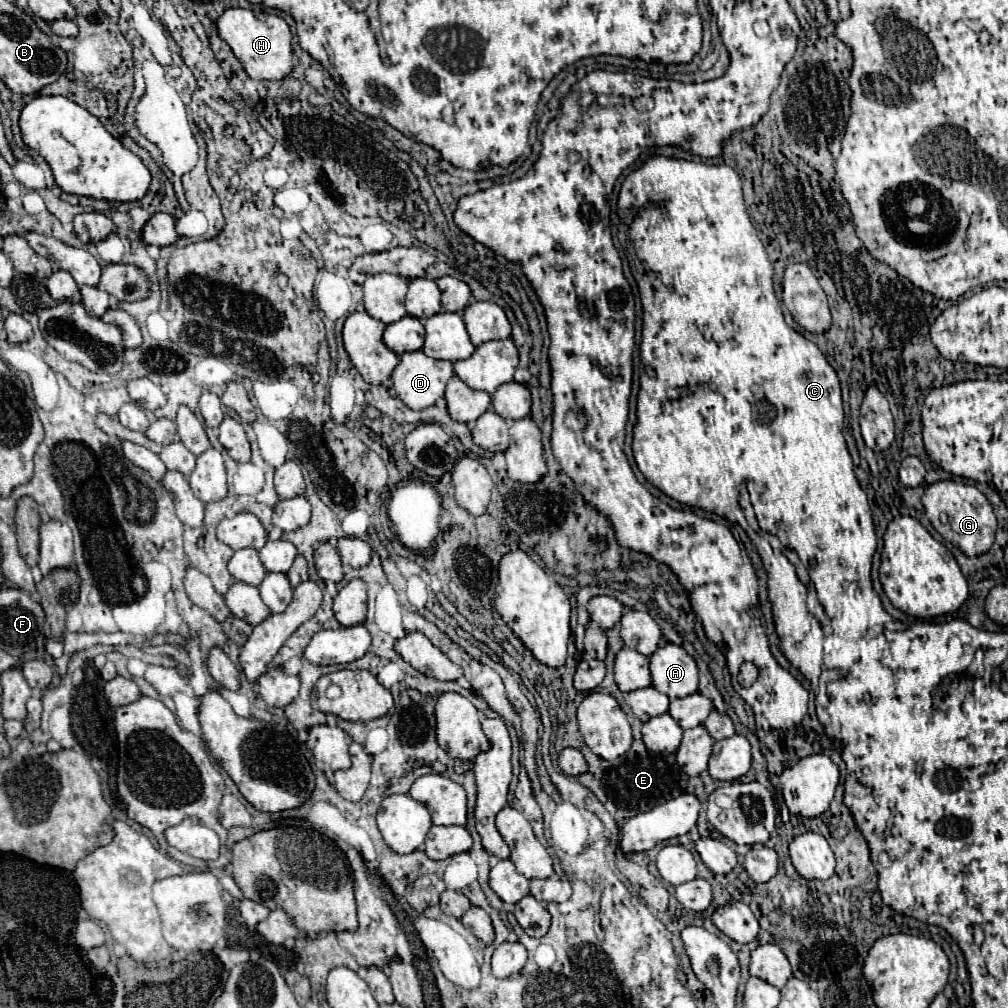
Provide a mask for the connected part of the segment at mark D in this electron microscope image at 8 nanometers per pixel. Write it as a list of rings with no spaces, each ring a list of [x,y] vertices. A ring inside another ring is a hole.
[[[411,351],[401,355],[401,363],[395,367],[391,379],[397,397],[413,411],[421,411],[445,395],[451,377],[451,361],[439,361],[427,357],[423,351]]]

